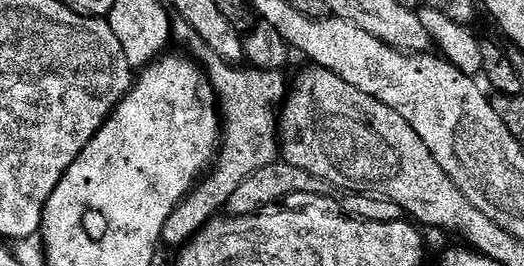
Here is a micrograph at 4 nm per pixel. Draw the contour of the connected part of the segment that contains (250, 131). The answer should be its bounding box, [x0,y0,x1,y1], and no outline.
[161,18,287,250]

